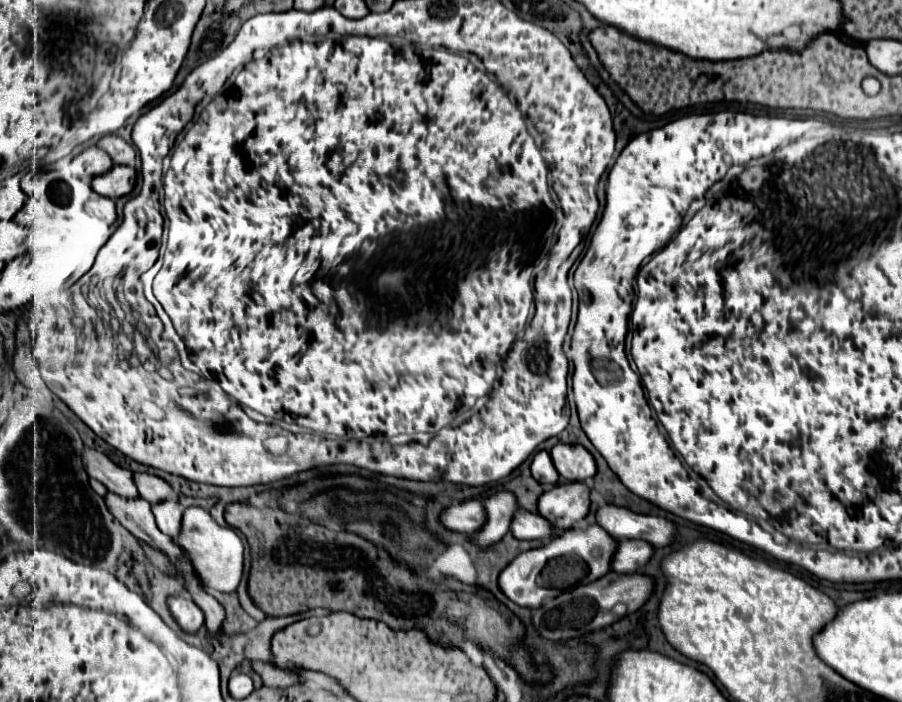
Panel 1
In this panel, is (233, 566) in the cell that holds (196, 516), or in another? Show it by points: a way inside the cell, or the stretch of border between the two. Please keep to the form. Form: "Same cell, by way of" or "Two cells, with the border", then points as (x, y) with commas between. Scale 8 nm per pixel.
Same cell, by way of (235, 559)

